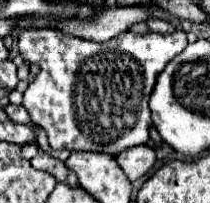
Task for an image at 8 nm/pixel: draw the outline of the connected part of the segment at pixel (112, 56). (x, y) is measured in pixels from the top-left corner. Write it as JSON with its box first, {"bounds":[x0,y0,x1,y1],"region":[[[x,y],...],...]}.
{"bounds":[19,27,187,157],"region":[[[41,27],[41,29],[23,29],[19,33],[19,51],[21,51],[21,57],[29,63],[35,63],[39,65],[39,73],[35,77],[33,83],[29,83],[27,91],[23,93],[23,107],[27,109],[29,113],[29,119],[35,127],[43,129],[47,133],[47,139],[49,139],[49,145],[53,149],[69,149],[69,151],[97,151],[97,153],[107,153],[107,155],[113,155],[117,157],[123,149],[131,149],[131,147],[137,147],[137,145],[143,145],[149,141],[149,129],[151,129],[151,111],[149,111],[149,95],[153,91],[153,85],[155,85],[155,79],[157,75],[163,71],[163,67],[177,55],[181,53],[185,47],[187,47],[187,35],[185,31],[177,29],[173,35],[161,35],[161,33],[147,33],[147,35],[135,35],[131,31],[127,33],[121,33],[119,37],[111,39],[109,43],[101,45],[101,43],[93,43],[93,41],[83,41],[83,47],[75,47],[77,45],[77,39],[73,41],[71,35],[63,35],[61,31],[57,29],[51,29],[51,27]]]}

